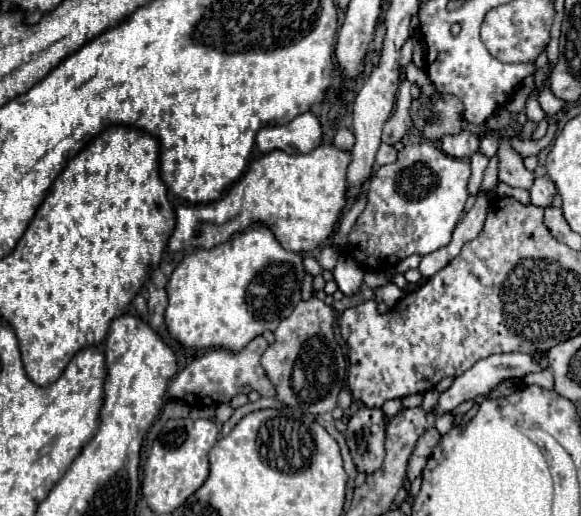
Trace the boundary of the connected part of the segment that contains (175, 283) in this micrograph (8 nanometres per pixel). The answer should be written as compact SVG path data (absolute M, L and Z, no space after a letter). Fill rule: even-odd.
M266 226L238 232L228 242L210 250L194 250L178 264L166 286L168 308L164 312L164 320L168 334L186 348L224 348L238 352L266 330L274 332L278 324L292 314L294 306L300 302L304 276L302 254L284 250Z

